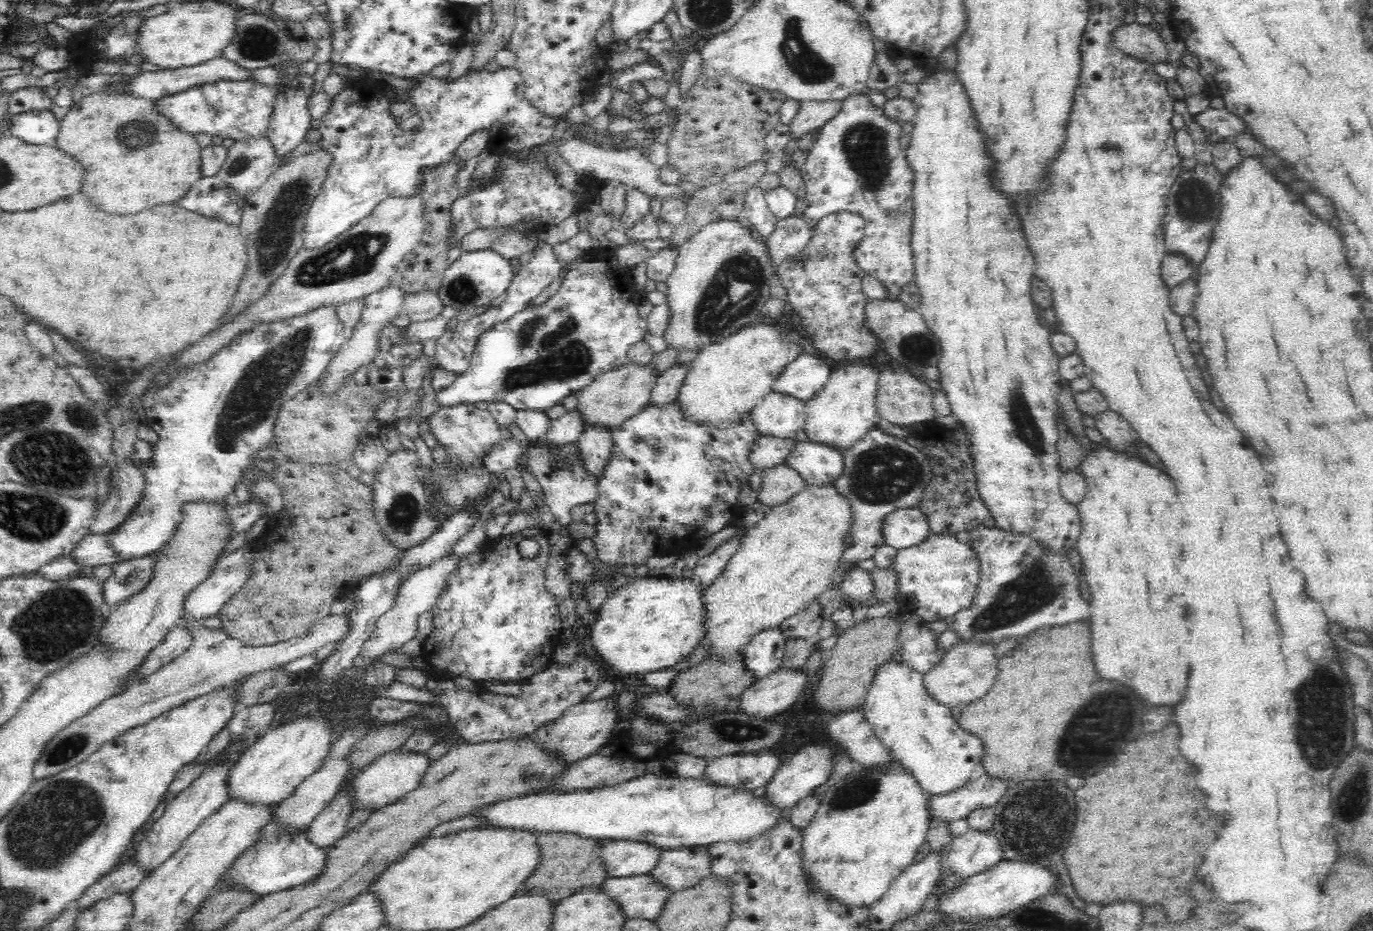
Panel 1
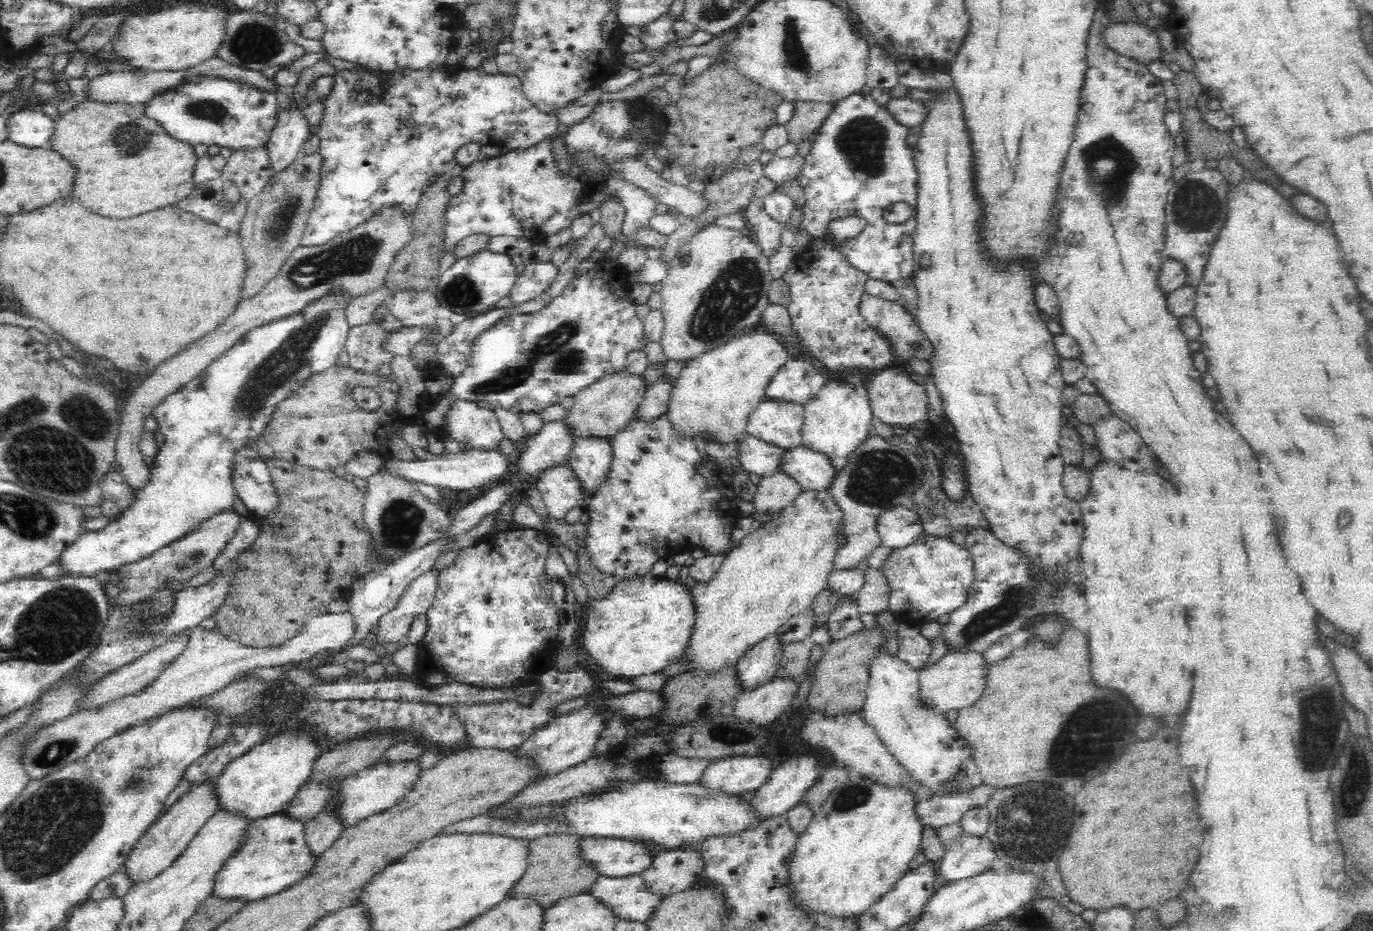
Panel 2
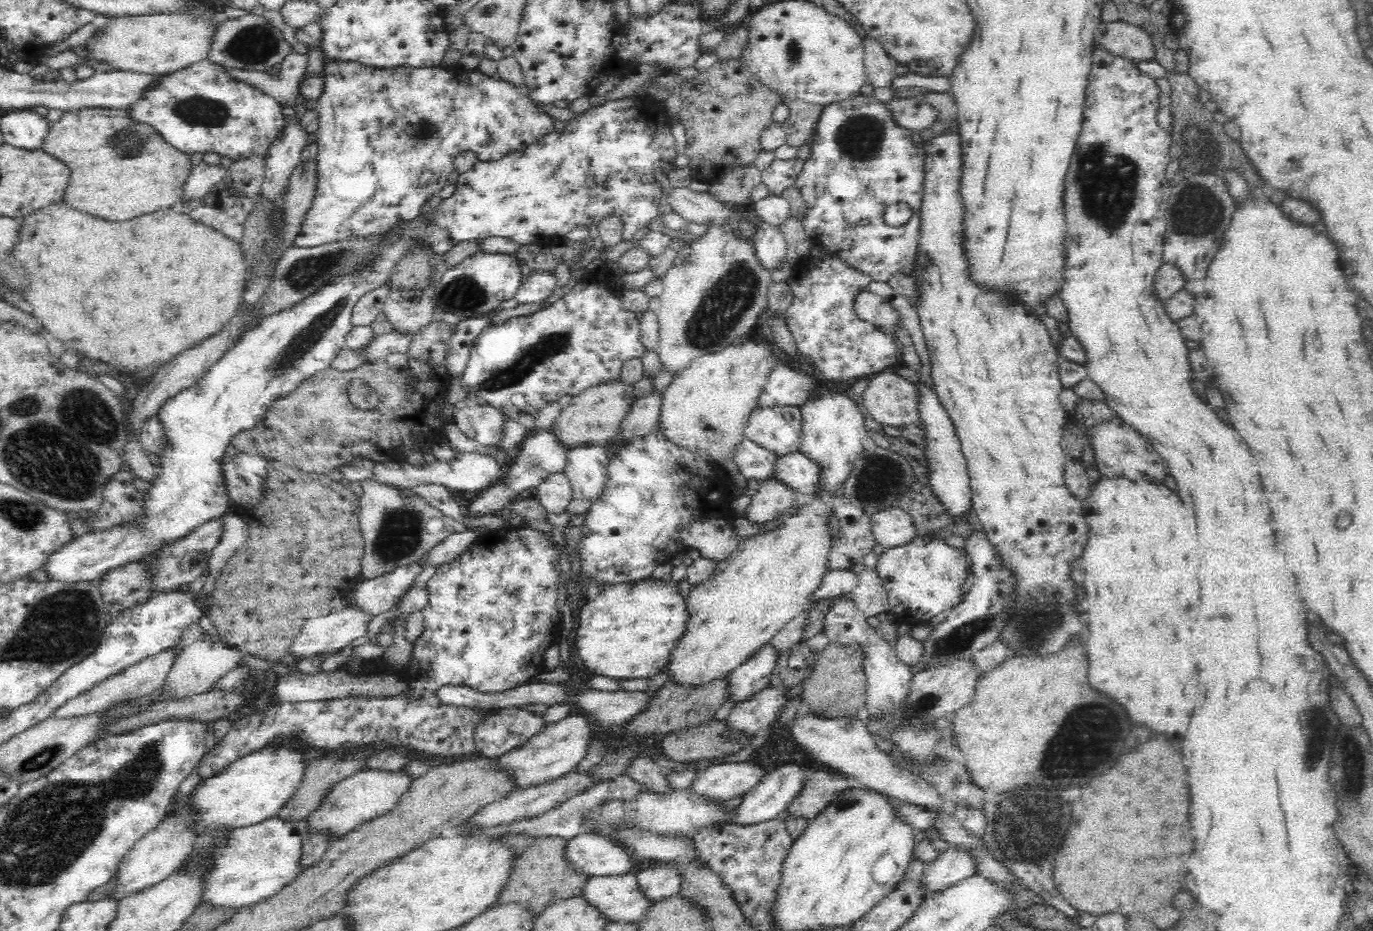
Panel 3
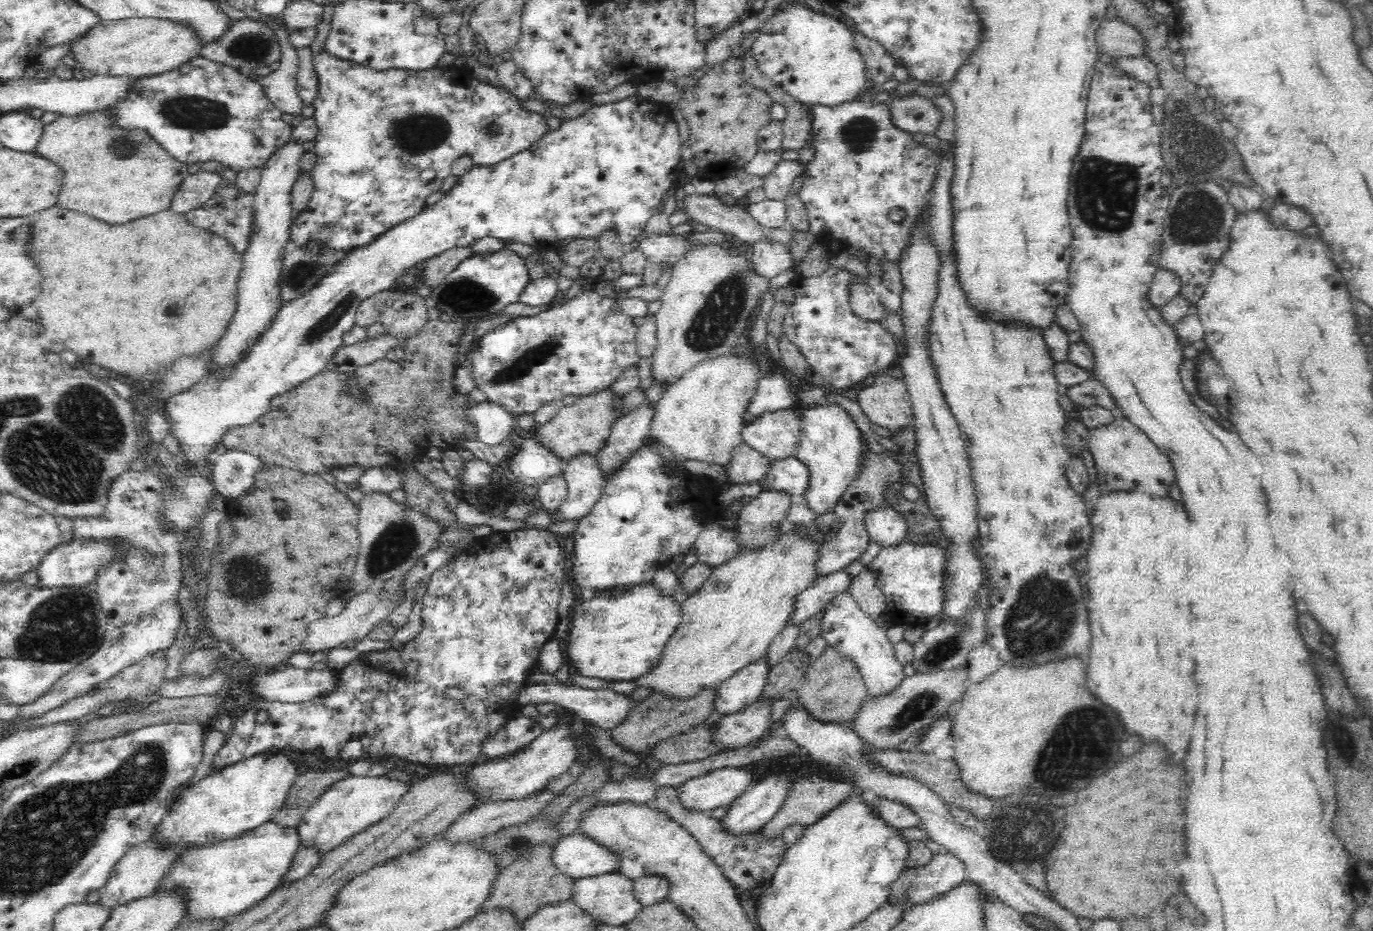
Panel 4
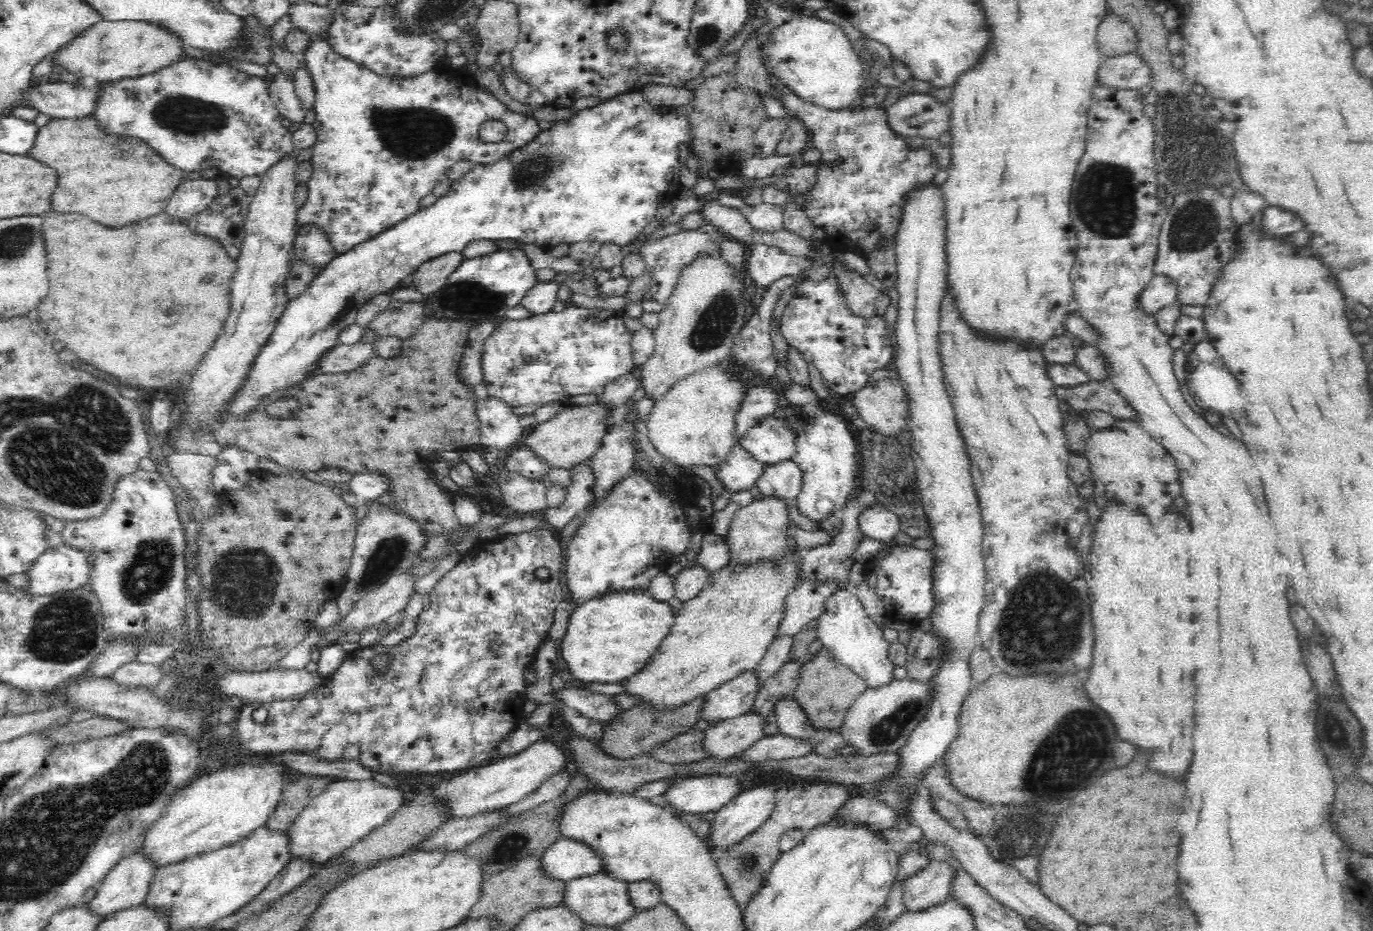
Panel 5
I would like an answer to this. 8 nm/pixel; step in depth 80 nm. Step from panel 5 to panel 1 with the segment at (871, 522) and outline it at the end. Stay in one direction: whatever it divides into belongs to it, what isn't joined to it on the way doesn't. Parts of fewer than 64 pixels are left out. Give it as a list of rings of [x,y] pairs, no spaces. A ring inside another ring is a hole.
[[[920,507],[900,508],[886,516],[883,534],[884,544],[902,550],[924,542],[931,529]]]

